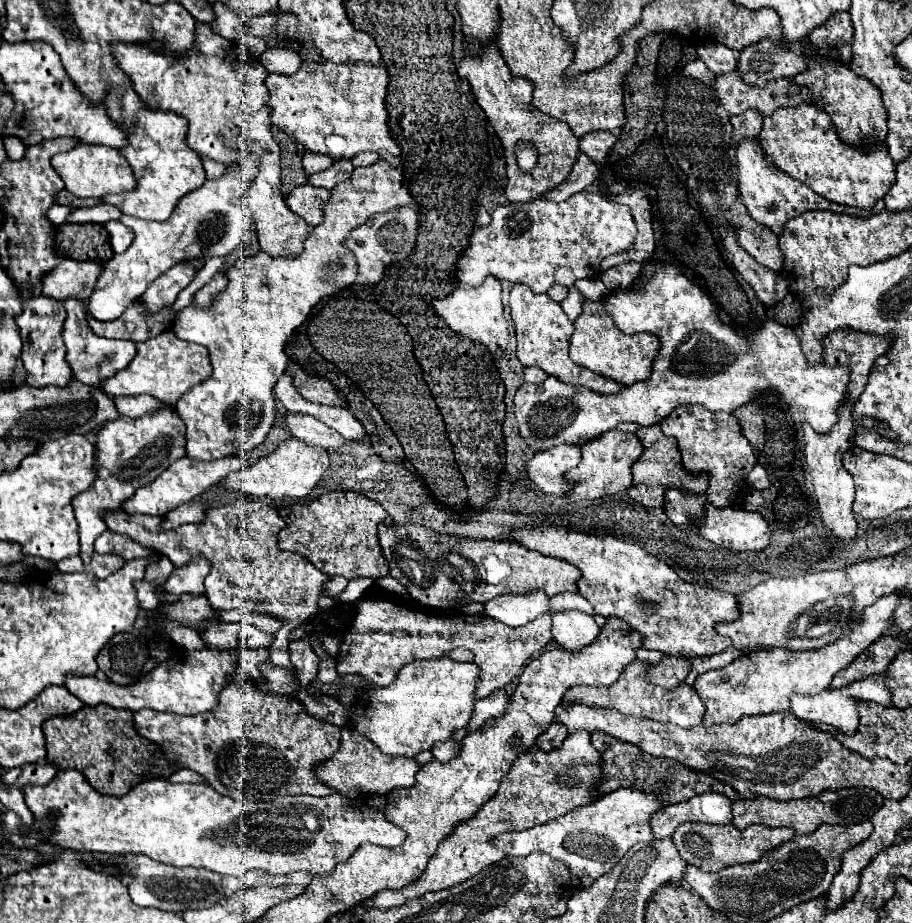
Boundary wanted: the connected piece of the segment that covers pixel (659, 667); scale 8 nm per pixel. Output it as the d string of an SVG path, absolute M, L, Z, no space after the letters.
M662 658L660 662L648 666L646 678L652 684L674 690L686 680L690 670L692 670L692 664L686 658Z

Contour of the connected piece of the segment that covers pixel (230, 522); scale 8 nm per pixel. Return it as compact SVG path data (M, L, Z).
M238 500L234 504L210 508L210 510L206 510L206 514L208 516L200 524L182 524L182 526L172 528L172 530L162 530L164 518L144 516L144 514L126 514L122 510L108 510L108 514L104 516L104 522L106 522L108 530L118 532L118 534L126 534L132 540L140 542L142 546L162 552L164 556L168 556L172 560L174 566L184 566L196 554L204 554L212 562L212 572L204 582L206 584L206 596L208 596L212 608L232 610L232 608L244 606L252 612L270 614L270 616L276 616L276 618L284 620L282 628L278 630L278 634L274 636L274 642L270 646L270 662L274 662L274 666L294 668L292 662L290 662L290 656L288 656L288 634L294 628L298 628L304 620L318 614L318 598L322 596L322 586L328 580L328 574L316 570L308 562L308 558L304 558L300 554L278 550L278 532L286 526L286 522L280 518L278 510L270 504L266 504L266 502Z

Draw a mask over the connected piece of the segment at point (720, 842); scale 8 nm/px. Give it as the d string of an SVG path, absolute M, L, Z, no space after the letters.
M686 822L676 828L672 838L674 838L676 850L680 852L682 860L686 860L692 866L698 866L704 872L718 872L732 864L748 864L748 862L760 860L760 856L766 854L768 850L778 848L780 844L792 840L794 830L752 824L740 832L732 824L720 826L720 824L704 824L704 822Z

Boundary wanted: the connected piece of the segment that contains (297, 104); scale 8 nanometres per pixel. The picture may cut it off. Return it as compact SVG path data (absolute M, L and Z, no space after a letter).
M302 62L300 70L292 76L286 74L268 74L266 86L270 90L270 120L274 126L284 130L286 134L294 136L298 144L302 144L310 152L328 154L334 160L352 158L362 150L378 152L388 150L392 154L400 152L398 144L394 142L390 128L388 128L388 112L386 112L386 88L388 88L388 72L382 64L364 64L364 62L350 62L350 64L334 64L334 62Z

